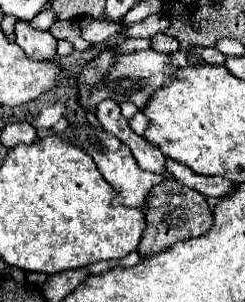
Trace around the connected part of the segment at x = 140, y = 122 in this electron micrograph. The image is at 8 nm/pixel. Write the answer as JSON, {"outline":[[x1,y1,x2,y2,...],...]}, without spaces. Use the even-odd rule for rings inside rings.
{"outline":[[137,111,135,117,129,121,129,125,131,125,131,129,133,129,137,135,143,135,143,131,147,131,149,119,147,119,147,115,145,115,143,111]]}

